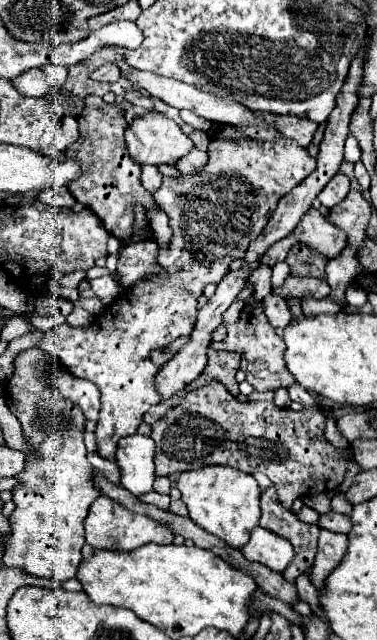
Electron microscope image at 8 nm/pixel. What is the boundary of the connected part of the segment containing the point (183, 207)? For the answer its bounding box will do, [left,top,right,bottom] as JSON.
[40,138,314,462]

